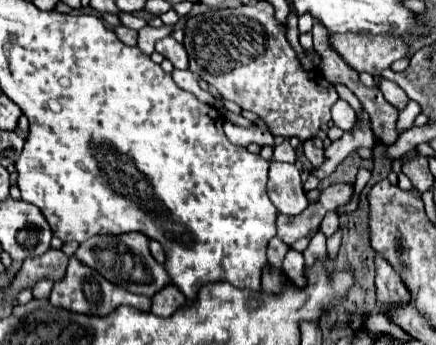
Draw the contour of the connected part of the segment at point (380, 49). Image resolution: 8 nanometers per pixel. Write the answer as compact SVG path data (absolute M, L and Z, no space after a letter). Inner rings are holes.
M334 33L330 35L330 47L358 73L366 71L370 75L380 75L382 69L390 67L396 59L406 57L408 47L400 37L370 37L370 35L354 35L354 33Z

